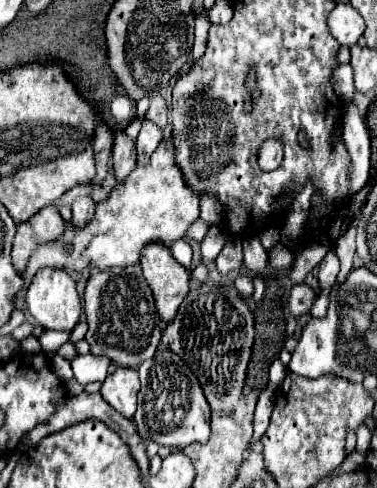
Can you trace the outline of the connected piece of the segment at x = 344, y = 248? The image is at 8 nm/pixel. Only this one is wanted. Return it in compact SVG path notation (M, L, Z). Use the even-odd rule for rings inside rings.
M349 226L347 234L343 234L339 240L337 240L337 248L335 248L339 260L341 260L341 270L339 270L339 278L337 278L337 284L339 282L345 282L351 266L353 266L353 256L355 256L355 226Z

